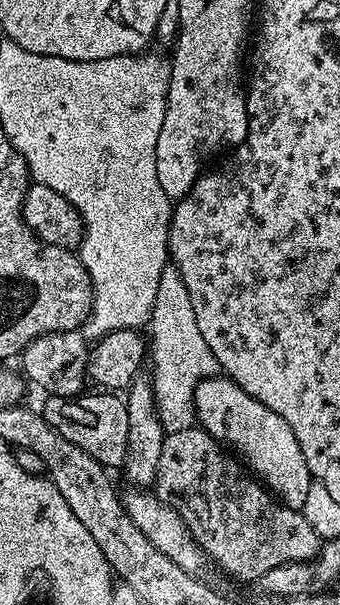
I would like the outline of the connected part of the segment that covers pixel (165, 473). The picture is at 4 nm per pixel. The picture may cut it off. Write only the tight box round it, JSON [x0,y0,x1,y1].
[152,427,322,582]

